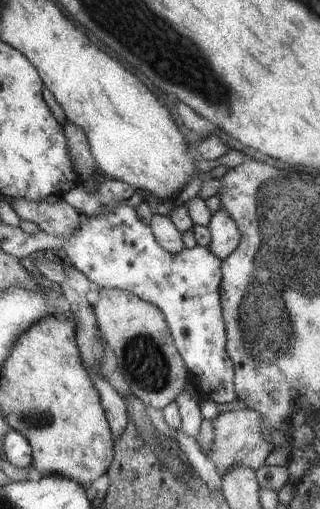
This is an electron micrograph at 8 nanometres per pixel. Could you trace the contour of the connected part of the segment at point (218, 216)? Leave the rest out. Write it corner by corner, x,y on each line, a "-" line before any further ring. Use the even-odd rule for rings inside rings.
219,209
211,216
208,226
211,241
210,249
218,258
230,256
239,246
242,240
242,231
238,223
228,214
228,211

